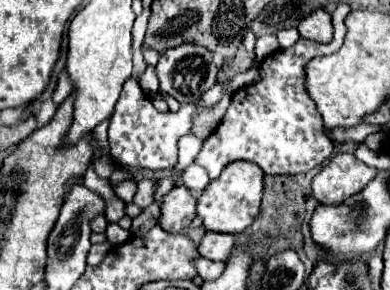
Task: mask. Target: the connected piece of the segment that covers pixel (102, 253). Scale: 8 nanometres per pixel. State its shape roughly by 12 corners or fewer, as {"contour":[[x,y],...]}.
{"contour":[[109,241],[93,244],[87,264],[97,266],[112,248]]}

